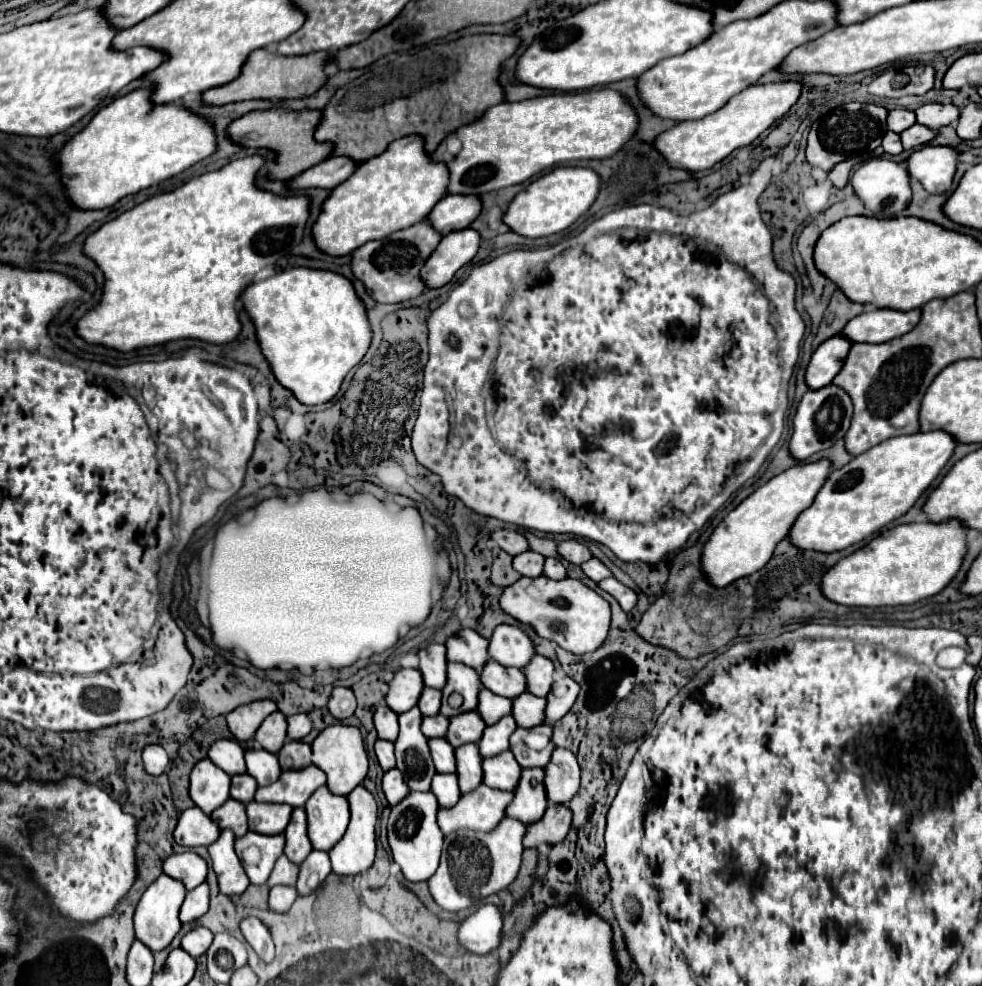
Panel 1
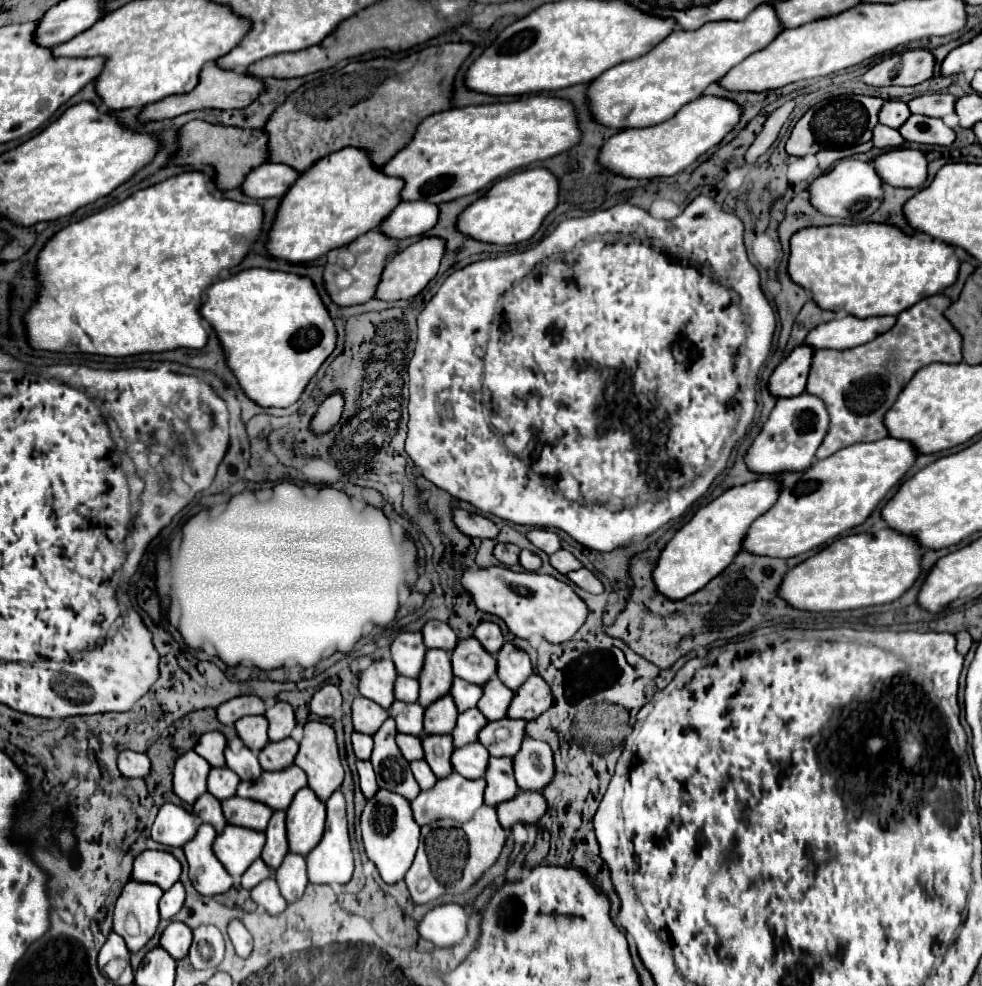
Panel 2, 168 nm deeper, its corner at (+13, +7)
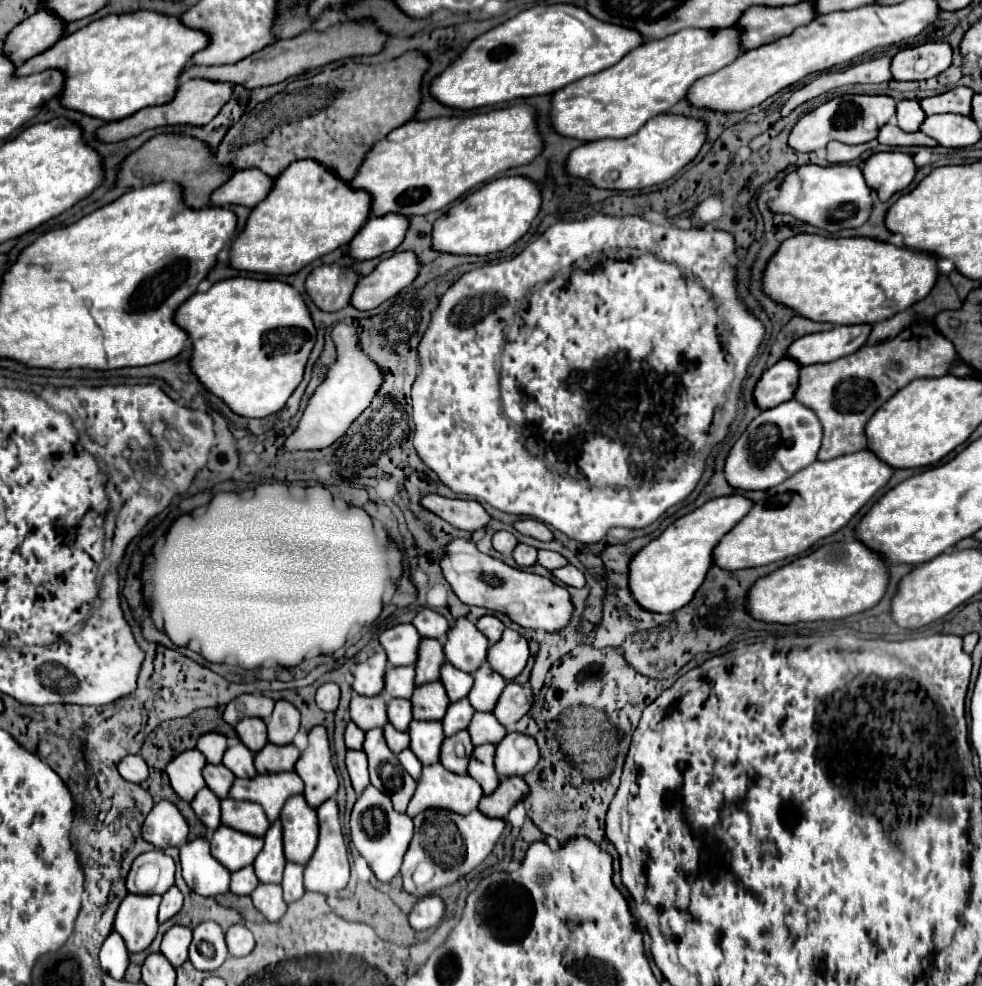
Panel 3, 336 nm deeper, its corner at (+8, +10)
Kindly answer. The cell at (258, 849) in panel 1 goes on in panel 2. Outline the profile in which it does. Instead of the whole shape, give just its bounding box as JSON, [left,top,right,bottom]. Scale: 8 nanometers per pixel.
[212,824,266,880]

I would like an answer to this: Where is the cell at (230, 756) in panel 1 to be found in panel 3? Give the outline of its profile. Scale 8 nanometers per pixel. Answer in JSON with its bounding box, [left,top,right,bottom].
[197,733,227,765]

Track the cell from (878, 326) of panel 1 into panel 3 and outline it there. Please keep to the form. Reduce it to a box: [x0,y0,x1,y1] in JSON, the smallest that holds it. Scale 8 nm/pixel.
[787,325,871,363]

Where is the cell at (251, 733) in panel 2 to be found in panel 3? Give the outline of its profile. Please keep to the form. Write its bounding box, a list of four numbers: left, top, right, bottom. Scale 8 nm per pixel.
[237,717,267,753]

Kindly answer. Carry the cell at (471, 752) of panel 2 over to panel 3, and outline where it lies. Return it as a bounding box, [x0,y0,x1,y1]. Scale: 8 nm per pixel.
[441,731,475,775]

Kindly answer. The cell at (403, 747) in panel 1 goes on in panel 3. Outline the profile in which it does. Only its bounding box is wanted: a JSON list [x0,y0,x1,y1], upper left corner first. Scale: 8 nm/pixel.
[363,729,417,813]

